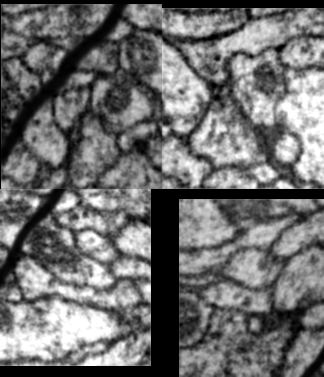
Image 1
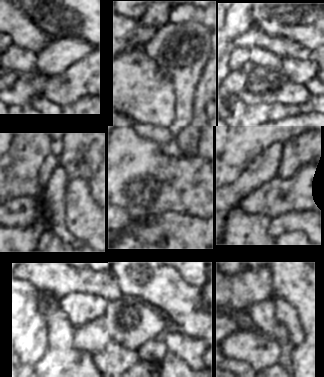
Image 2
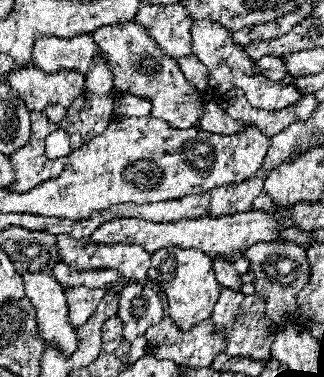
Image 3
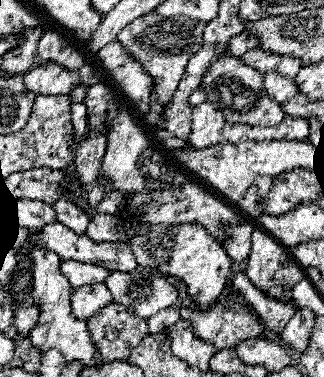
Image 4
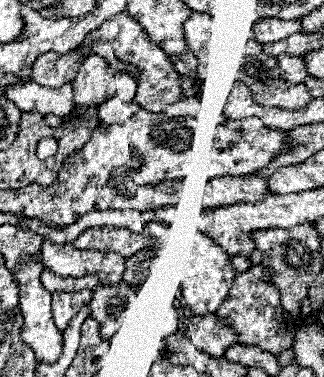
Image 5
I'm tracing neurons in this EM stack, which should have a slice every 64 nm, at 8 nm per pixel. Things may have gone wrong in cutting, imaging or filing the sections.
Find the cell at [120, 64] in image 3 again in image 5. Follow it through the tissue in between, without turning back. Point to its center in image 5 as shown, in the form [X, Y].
[123, 34]

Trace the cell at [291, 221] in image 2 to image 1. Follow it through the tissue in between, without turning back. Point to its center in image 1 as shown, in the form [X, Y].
[301, 53]

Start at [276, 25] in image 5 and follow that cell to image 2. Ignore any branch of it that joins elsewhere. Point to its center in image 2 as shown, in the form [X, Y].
[240, 56]

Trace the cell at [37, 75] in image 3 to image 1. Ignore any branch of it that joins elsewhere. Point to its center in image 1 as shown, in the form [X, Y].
[225, 294]

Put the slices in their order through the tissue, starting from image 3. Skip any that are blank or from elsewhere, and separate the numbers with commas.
3, 5, 1, 4, 2

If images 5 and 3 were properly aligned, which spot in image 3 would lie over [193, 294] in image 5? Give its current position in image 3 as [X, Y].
[181, 307]

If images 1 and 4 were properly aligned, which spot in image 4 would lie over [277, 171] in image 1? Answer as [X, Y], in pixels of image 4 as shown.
[286, 357]

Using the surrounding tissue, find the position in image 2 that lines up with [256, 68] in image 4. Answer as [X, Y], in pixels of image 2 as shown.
[267, 48]

